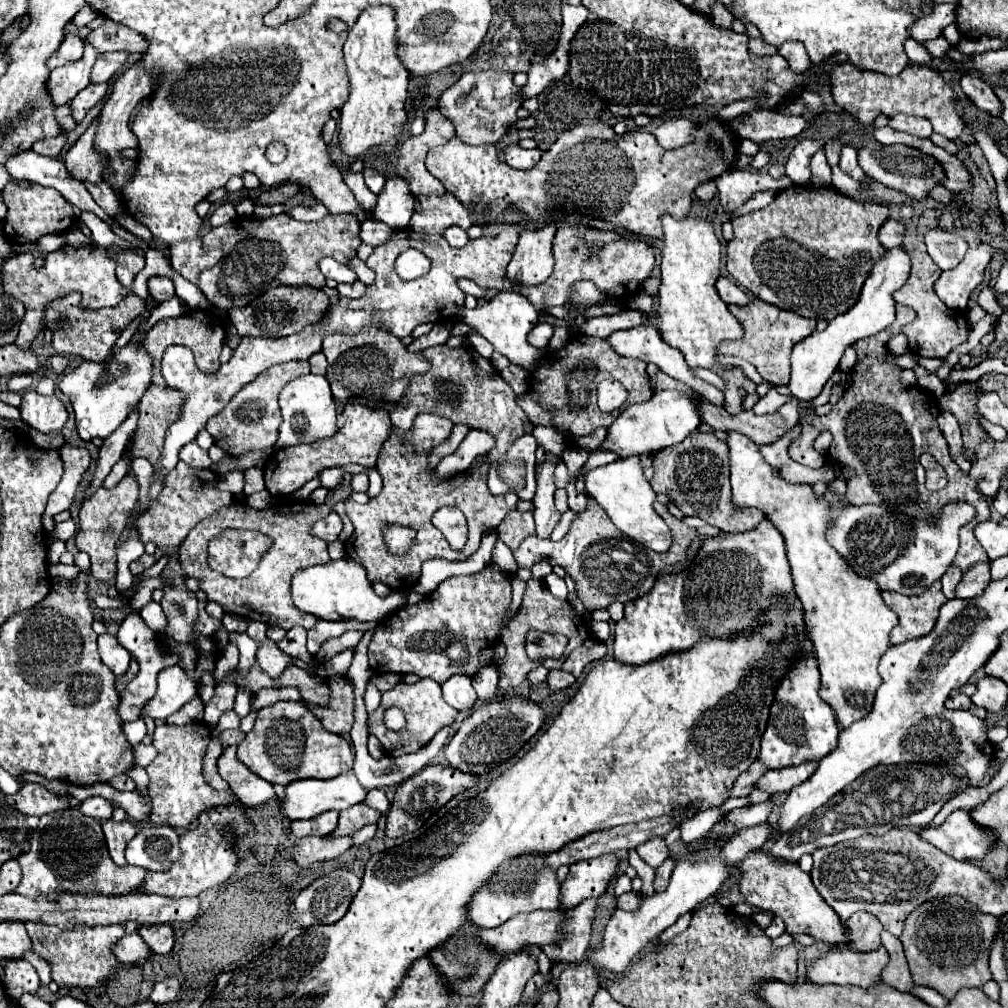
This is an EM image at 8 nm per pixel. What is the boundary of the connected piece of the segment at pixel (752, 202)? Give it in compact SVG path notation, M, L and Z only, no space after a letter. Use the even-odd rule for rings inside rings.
M771 190L759 191L755 193L743 206L730 214L730 219L734 216L739 216L764 208L764 206L767 206L770 202L772 202L772 200L774 200L775 196L776 193Z

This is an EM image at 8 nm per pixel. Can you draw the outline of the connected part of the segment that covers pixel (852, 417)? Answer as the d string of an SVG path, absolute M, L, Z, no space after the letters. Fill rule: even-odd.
M896 303L894 324L890 324L888 328L870 338L858 340L858 344L852 344L854 350L858 352L858 362L854 366L854 382L850 384L850 388L846 388L838 404L832 406L830 414L820 416L820 424L834 436L832 446L828 450L830 460L836 466L854 470L854 474L848 480L848 492L846 492L846 500L850 504L854 506L874 504L890 508L890 512L898 510L906 516L920 520L928 520L930 516L940 514L946 504L970 502L970 506L976 508L976 518L972 520L972 524L966 524L960 530L960 550L956 554L956 566L962 572L966 572L974 564L990 562L974 536L976 524L990 520L990 504L978 492L976 482L970 476L966 476L952 460L946 438L936 422L938 420L936 398L918 388L904 388L898 378L900 368L894 364L894 356L886 350L886 342L901 332L902 326L914 316L916 314L913 309ZM870 380L876 380L878 384L876 390L864 386ZM880 420L882 424L878 426ZM924 452L930 452L938 460L938 464L946 470L948 486L944 490L938 492L926 490L920 464L920 454Z

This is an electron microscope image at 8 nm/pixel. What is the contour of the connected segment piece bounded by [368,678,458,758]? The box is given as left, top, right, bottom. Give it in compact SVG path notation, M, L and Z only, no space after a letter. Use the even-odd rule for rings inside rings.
M422 678L422 680L418 680L416 684L398 682L392 690L386 690L386 692L382 694L382 702L380 702L378 710L368 716L368 732L382 742L384 750L386 750L392 758L398 758L398 756L402 756L402 754L412 754L412 752L418 752L420 748L424 748L424 746L434 738L434 734L436 734L438 730L442 730L446 724L454 722L456 716L458 716L458 710L444 702L442 690L440 690L440 684L438 684L438 682L434 682L434 680L430 680L430 678ZM392 706L398 706L398 708L402 708L402 710L406 712L408 728L406 728L402 734L396 734L396 732L388 730L388 728L384 726L384 722L382 722L384 710L388 710L388 708L392 708Z

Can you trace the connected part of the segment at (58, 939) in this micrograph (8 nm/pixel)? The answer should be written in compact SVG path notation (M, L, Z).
M26 922L26 930L32 940L32 952L36 952L40 958L44 958L52 968L52 980L64 988L64 986L76 986L76 988L92 988L102 984L110 978L110 974L118 968L118 960L112 954L112 946L116 940L120 940L124 934L132 932L132 928L138 928L134 922L124 924L110 924L110 926L76 926L72 930L62 930L56 926L38 924L38 922Z

